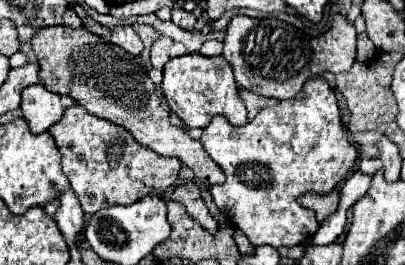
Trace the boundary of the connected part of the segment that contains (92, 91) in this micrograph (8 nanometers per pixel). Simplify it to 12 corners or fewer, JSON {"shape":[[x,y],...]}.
{"shape":[[43,27],[39,79],[179,157],[203,185],[225,173],[169,123],[133,55],[85,27]]}

